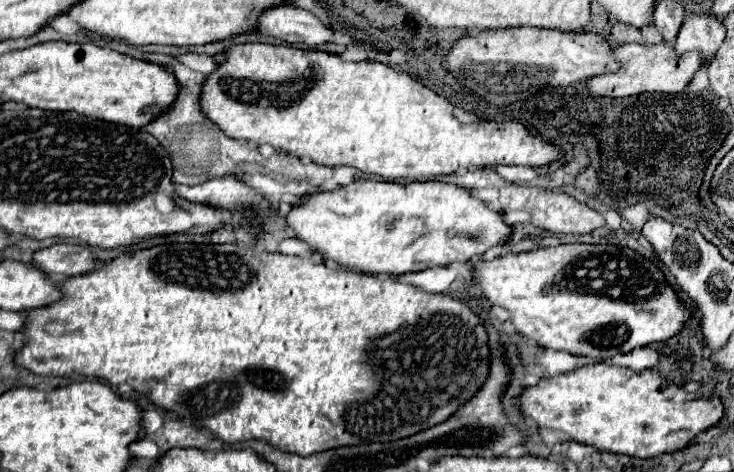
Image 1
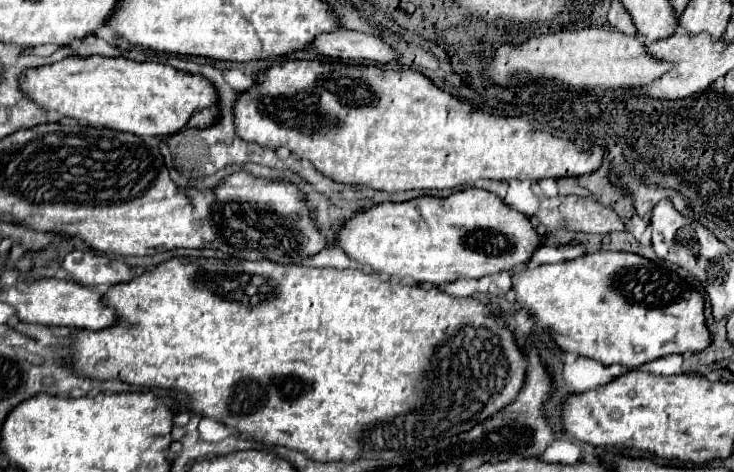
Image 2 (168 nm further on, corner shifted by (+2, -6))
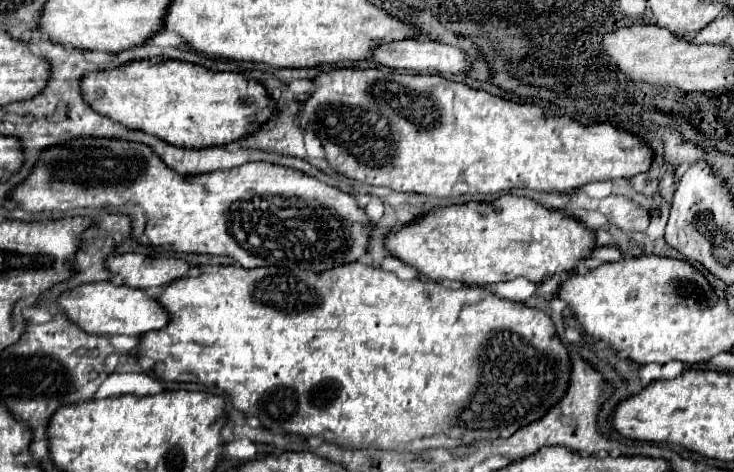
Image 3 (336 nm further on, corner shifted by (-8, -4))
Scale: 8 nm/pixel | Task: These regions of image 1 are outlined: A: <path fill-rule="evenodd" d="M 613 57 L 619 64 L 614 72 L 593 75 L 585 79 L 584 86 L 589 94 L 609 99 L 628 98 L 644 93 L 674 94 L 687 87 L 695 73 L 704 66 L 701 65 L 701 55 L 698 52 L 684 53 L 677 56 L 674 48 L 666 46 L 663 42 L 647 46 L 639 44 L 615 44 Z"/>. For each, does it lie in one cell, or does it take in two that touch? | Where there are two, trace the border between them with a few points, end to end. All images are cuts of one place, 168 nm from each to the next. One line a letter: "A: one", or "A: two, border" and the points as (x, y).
A: one

